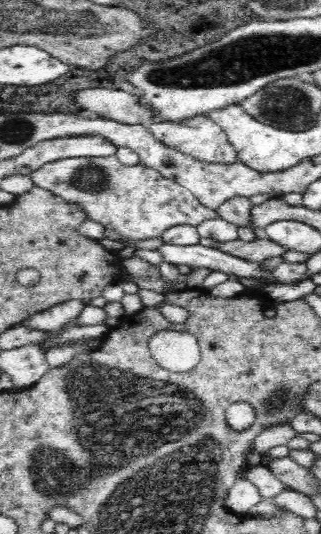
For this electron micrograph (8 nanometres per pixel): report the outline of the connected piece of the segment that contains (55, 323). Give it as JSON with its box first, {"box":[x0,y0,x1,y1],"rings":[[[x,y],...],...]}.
{"box":[25,299,84,333],"rings":[[[79,299],[57,303],[45,311],[34,313],[26,319],[25,324],[31,329],[38,329],[43,333],[55,333],[55,331],[61,331],[67,323],[75,321],[84,305]]]}

